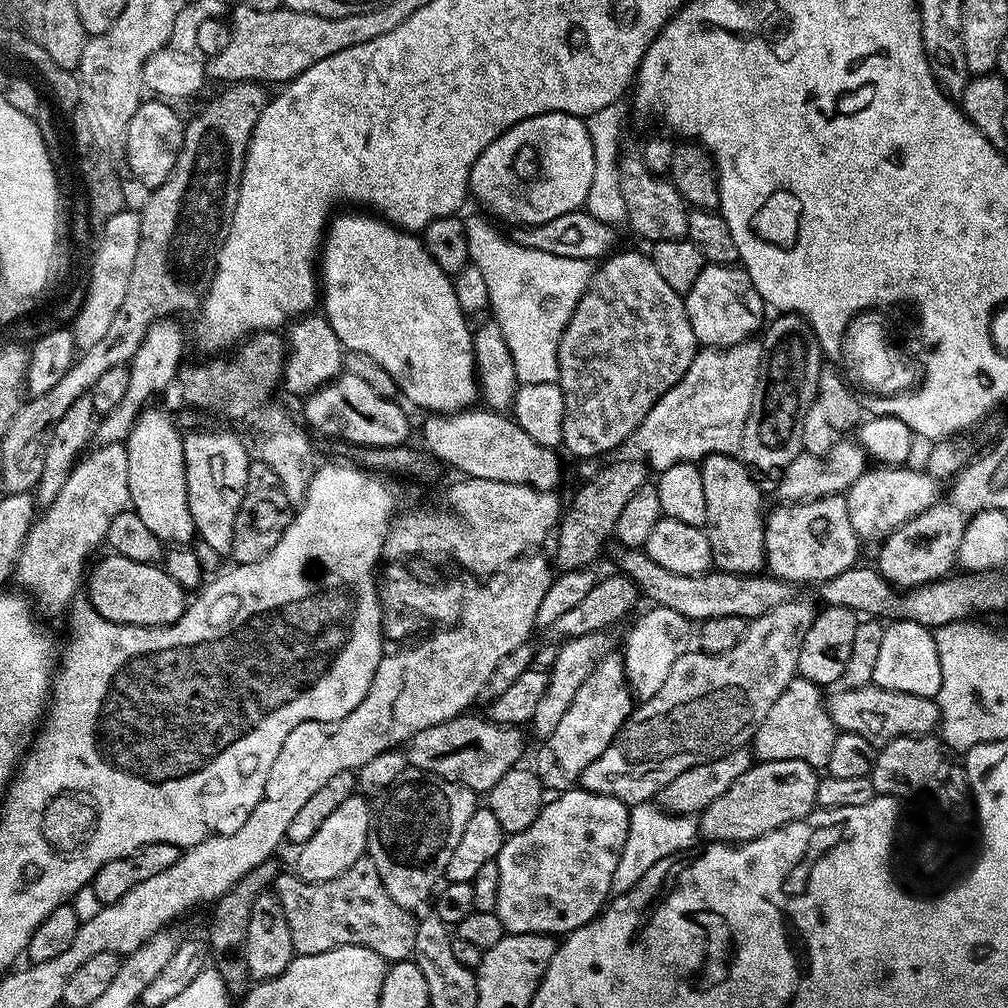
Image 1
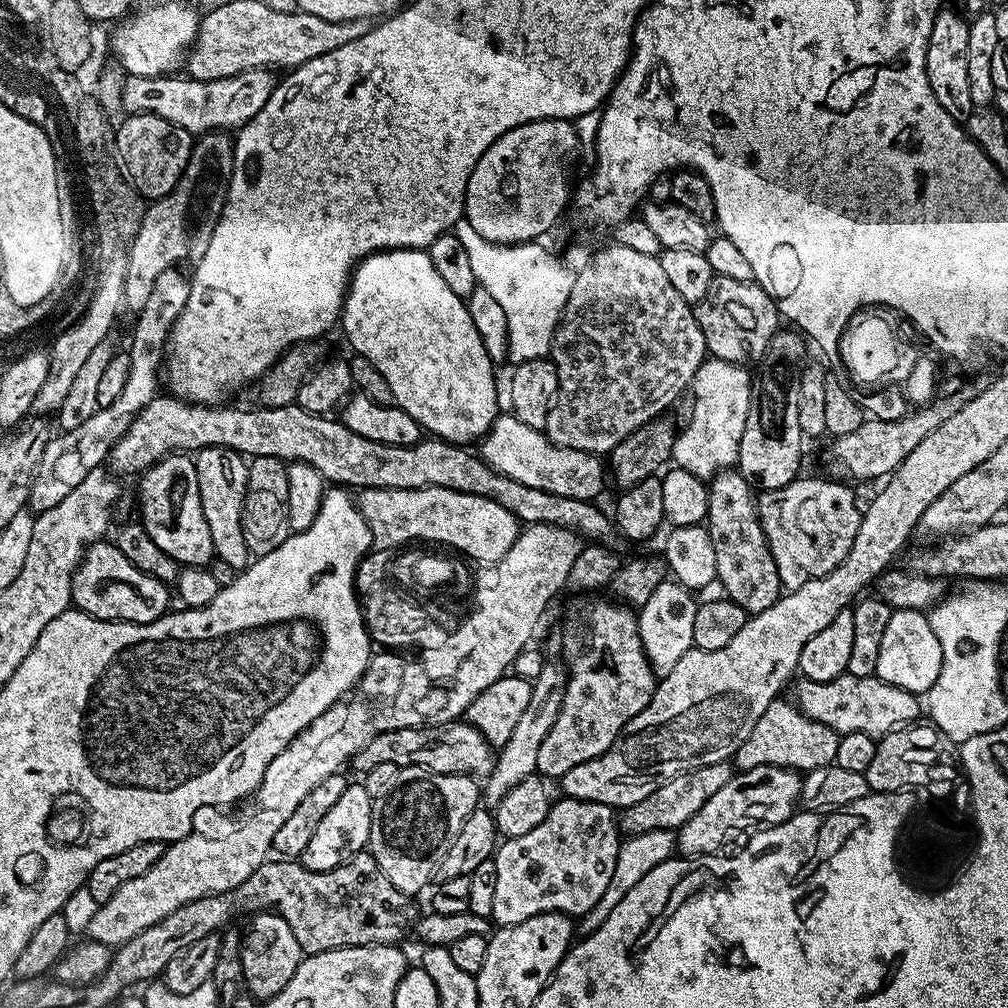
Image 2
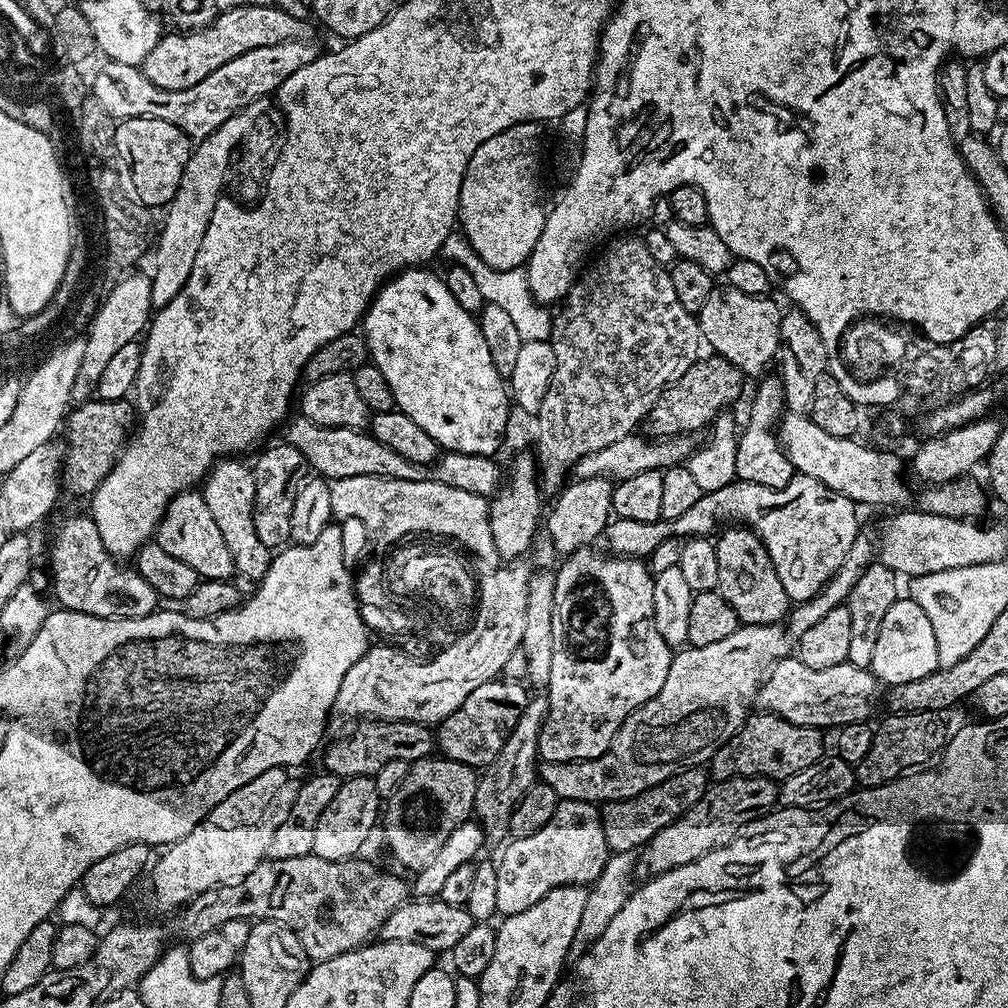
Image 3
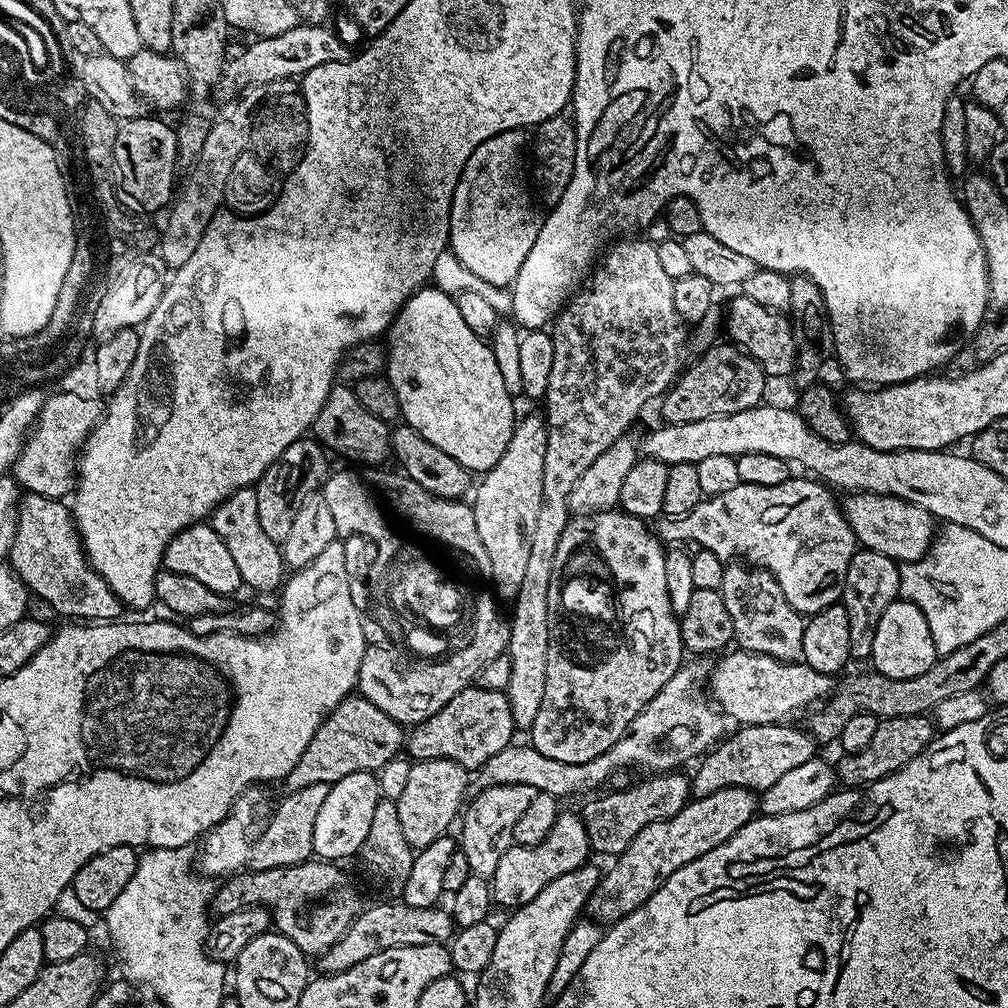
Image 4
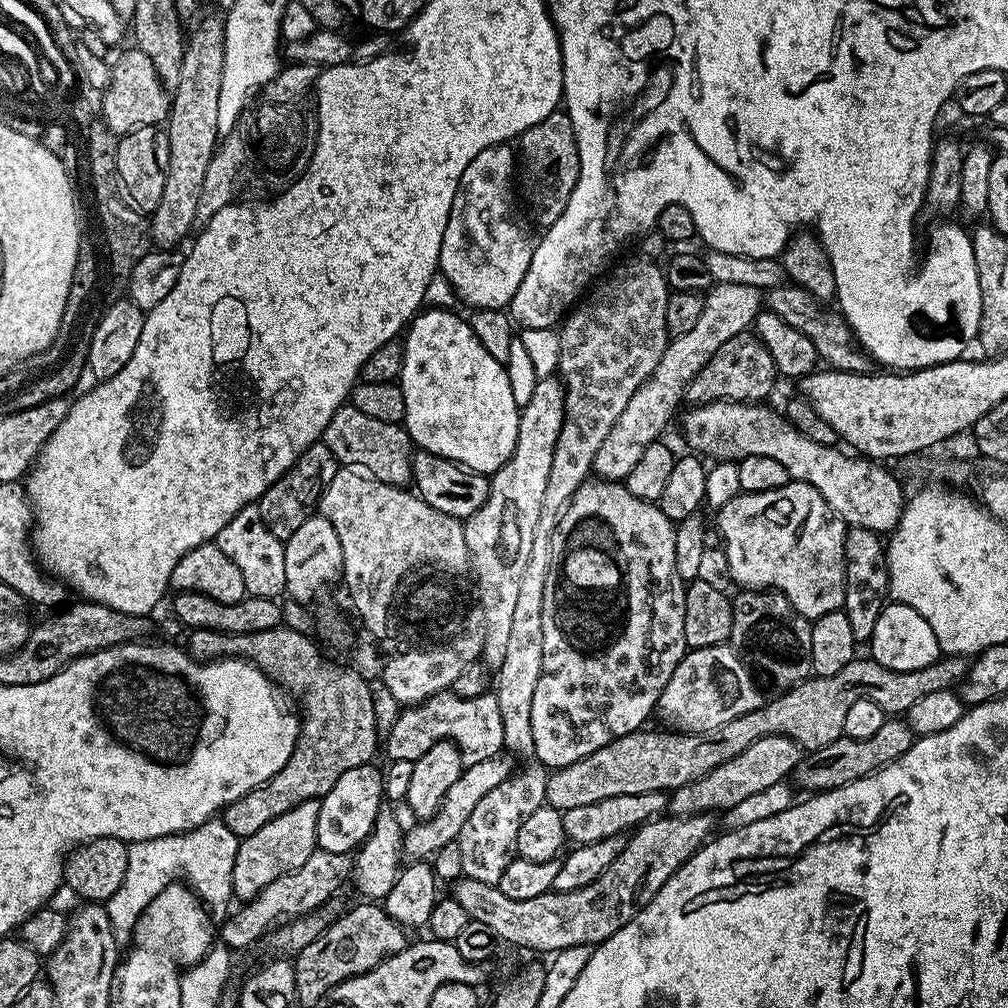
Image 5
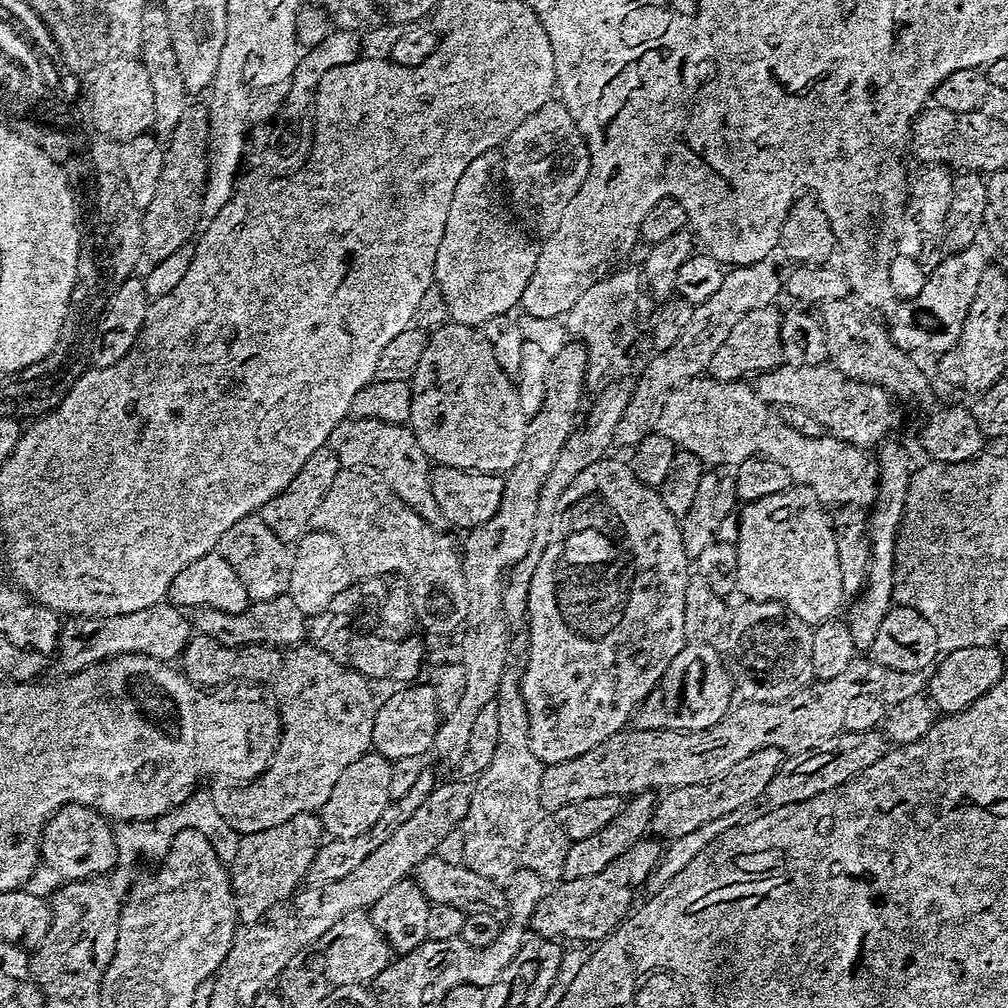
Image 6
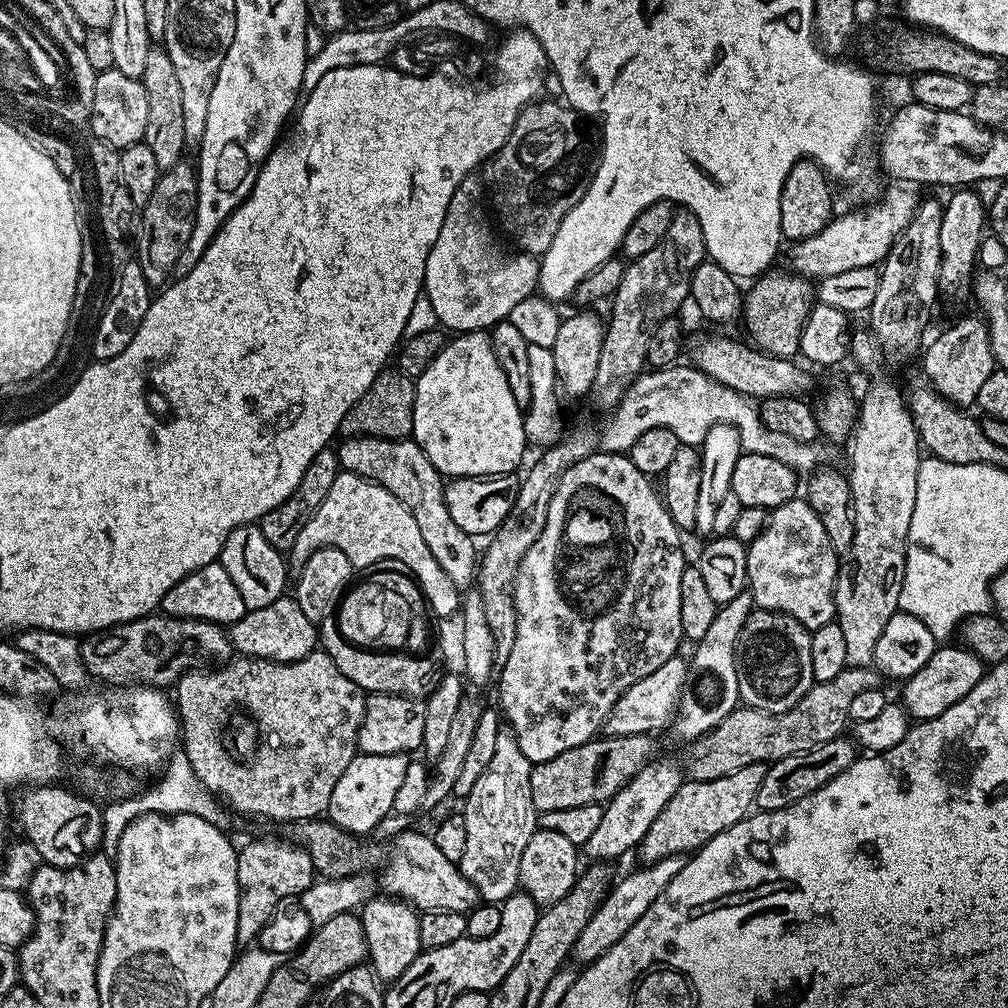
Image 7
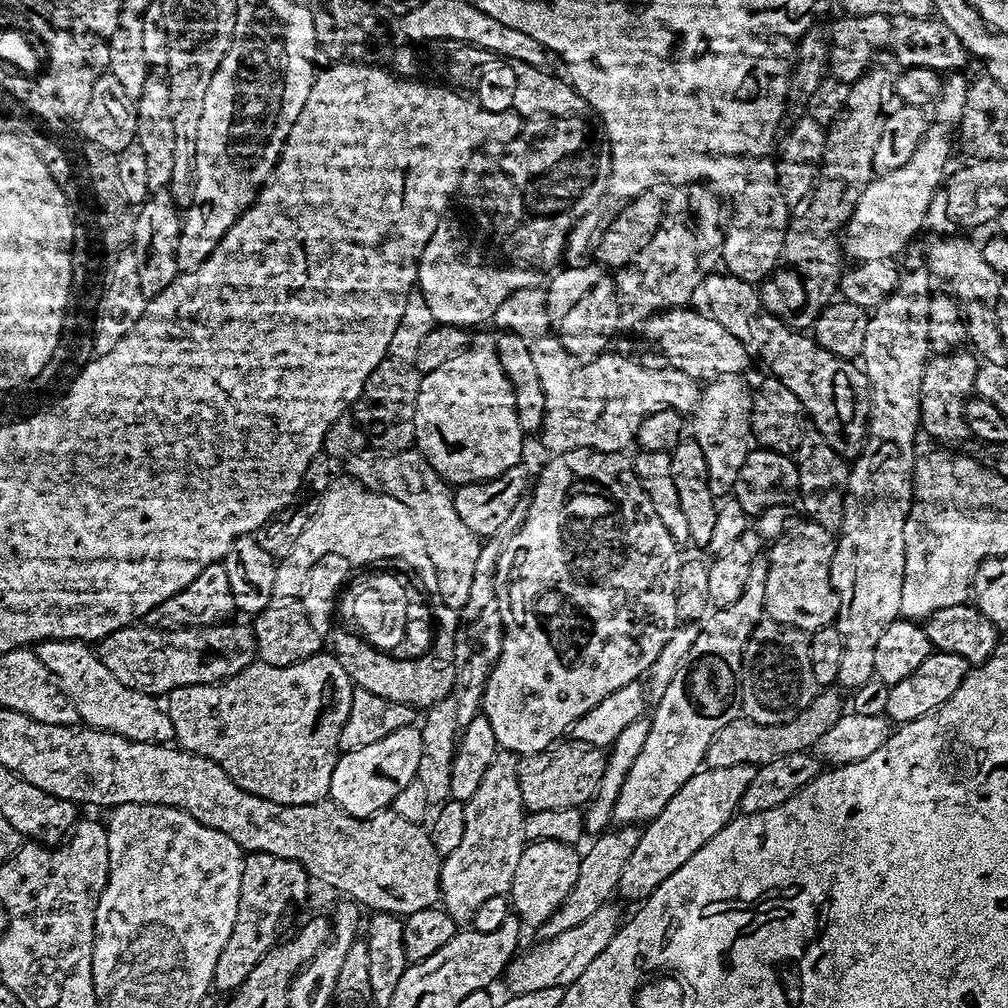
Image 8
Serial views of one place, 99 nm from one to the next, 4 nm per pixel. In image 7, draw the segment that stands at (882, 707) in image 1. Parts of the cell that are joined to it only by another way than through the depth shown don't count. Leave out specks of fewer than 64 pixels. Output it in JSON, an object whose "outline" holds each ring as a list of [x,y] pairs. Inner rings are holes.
{"outline":[[[680,654],[672,656],[665,664],[658,666],[654,674],[634,682],[634,686],[625,690],[622,698],[614,702],[608,719],[604,722],[603,731],[610,736],[646,736],[656,734],[659,728],[664,728],[667,724],[669,727],[677,715],[688,673],[688,660],[682,657]]]}

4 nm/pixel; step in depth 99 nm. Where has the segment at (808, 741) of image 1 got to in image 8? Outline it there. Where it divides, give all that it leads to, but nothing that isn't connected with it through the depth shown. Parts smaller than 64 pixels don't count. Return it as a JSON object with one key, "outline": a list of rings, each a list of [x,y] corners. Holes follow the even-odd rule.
{"outline":[[[750,764],[742,766],[722,766],[721,768],[705,767],[696,772],[666,802],[666,806],[652,820],[643,825],[638,846],[634,846],[634,854],[626,858],[626,867],[622,870],[622,878],[618,878],[618,896],[624,900],[643,902],[648,899],[657,886],[682,862],[686,862],[718,830],[722,830],[737,815],[742,794],[746,794],[746,786],[754,779],[756,768]]]}

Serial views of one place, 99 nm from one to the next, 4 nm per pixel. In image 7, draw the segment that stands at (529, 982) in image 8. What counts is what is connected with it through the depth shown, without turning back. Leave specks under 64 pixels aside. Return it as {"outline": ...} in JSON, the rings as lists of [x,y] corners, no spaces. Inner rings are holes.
{"outline":[[[684,854],[667,856],[653,864],[637,867],[637,872],[632,872],[621,880],[619,877],[609,887],[608,895],[590,918],[586,930],[578,934],[578,942],[574,949],[575,959],[591,962],[606,954],[606,950],[610,950],[610,946],[614,946],[614,942],[618,942],[618,938],[622,938],[622,934],[626,934],[626,930],[630,930],[630,926],[634,926],[634,922],[638,922],[638,918],[646,914],[648,907],[654,903],[654,898],[658,898],[658,894],[662,894],[662,890],[670,886],[670,882],[678,875],[678,870],[682,870],[682,866],[686,866],[687,861],[688,856]]]}

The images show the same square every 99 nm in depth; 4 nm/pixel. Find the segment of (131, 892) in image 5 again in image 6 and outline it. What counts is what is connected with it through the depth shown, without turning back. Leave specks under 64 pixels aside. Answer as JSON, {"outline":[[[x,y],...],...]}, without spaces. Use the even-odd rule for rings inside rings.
{"outline":[[[197,790],[192,793],[192,797],[187,802],[181,804],[179,808],[167,812],[165,816],[160,816],[151,822],[124,822],[119,825],[116,832],[119,871],[130,871],[132,863],[139,856],[164,857],[170,850],[176,834],[186,831],[188,828],[196,828],[197,831],[204,832],[212,841],[214,850],[220,855],[221,860],[230,862],[234,858],[234,854],[240,845],[240,836],[234,829],[228,828],[226,822],[222,822],[222,818],[218,818],[218,809],[215,808],[211,795],[207,791]]]}

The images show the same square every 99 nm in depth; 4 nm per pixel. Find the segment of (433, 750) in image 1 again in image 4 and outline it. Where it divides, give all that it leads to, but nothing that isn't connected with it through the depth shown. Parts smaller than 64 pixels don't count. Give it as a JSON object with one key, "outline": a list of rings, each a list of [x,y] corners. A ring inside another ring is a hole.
{"outline":[[[353,694],[342,703],[318,726],[310,746],[298,758],[294,770],[285,776],[282,784],[288,792],[302,790],[302,786],[318,784],[334,785],[346,774],[355,772],[376,772],[384,768],[386,762],[397,759],[406,748],[406,728],[394,718],[382,714],[374,702],[366,697]]]}

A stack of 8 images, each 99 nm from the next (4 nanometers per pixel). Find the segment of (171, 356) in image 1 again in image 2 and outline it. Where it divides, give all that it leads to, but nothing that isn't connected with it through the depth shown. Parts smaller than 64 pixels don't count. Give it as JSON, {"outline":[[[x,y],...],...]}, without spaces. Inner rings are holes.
{"outline":[[[168,269],[155,279],[154,286],[146,302],[137,311],[138,316],[132,340],[128,346],[131,358],[129,377],[126,378],[125,389],[114,402],[106,407],[99,408],[82,426],[74,426],[61,431],[61,436],[53,435],[49,439],[46,450],[42,450],[42,462],[36,471],[32,489],[28,495],[28,504],[33,513],[39,514],[50,510],[50,506],[58,506],[66,494],[70,494],[86,479],[90,470],[101,467],[122,434],[129,429],[131,422],[145,406],[154,400],[159,393],[158,376],[166,360],[168,336],[172,331],[174,321],[182,312],[182,307],[189,298],[189,277],[180,272],[181,269]]]}

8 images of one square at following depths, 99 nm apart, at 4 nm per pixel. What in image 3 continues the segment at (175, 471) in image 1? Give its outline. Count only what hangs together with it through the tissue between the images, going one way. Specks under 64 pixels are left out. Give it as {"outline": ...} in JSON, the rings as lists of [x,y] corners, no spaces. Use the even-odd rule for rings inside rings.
{"outline":[[[203,491],[180,492],[172,499],[160,519],[160,525],[156,527],[154,542],[162,546],[166,554],[186,562],[186,566],[190,566],[190,570],[194,570],[197,577],[231,581],[237,575],[234,558],[230,558],[230,549],[222,539],[214,517],[210,515],[210,506],[206,506]]]}

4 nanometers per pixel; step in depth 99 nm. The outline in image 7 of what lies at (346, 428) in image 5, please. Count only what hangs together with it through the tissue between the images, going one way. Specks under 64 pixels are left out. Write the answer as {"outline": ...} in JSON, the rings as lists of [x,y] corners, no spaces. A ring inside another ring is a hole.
{"outline":[[[352,435],[349,440],[341,442],[340,448],[335,449],[341,469],[373,480],[375,484],[390,490],[394,498],[401,500],[410,510],[414,522],[418,522],[418,530],[422,530],[422,539],[426,546],[430,546],[430,554],[434,554],[434,559],[438,566],[442,566],[446,578],[450,578],[450,582],[456,588],[467,589],[476,579],[477,541],[468,536],[466,530],[461,530],[454,518],[450,518],[450,510],[446,510],[444,498],[445,481],[440,471],[432,465],[430,458],[426,458],[426,454],[411,438],[387,440],[377,436]]]}

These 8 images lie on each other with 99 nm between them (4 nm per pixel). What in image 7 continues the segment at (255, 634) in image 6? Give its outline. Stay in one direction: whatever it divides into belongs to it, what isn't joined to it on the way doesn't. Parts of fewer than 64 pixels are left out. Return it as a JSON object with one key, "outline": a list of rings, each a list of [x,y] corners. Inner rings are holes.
{"outline":[[[291,595],[279,596],[270,606],[249,610],[238,622],[230,626],[233,649],[240,656],[254,656],[257,660],[277,660],[289,664],[317,651],[318,628],[313,620],[302,614],[302,606]]]}

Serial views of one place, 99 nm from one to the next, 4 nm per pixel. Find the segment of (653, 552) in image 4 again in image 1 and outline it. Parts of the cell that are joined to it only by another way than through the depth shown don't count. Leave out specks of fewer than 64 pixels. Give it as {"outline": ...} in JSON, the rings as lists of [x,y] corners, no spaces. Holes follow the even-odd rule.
{"outline":[[[605,655],[592,673],[578,686],[570,702],[570,710],[562,714],[558,726],[548,736],[543,737],[540,749],[536,752],[534,771],[545,789],[559,794],[575,785],[582,770],[610,746],[618,730],[627,722],[634,711],[634,697],[624,678],[624,661],[619,655]]]}

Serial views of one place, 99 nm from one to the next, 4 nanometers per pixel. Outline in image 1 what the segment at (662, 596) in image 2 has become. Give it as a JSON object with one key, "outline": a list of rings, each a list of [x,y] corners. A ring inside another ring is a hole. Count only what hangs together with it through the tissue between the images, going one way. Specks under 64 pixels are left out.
{"outline":[[[659,606],[649,607],[649,612],[644,612],[636,620],[636,625],[628,632],[624,640],[624,678],[635,699],[643,702],[654,698],[658,690],[662,690],[662,682],[666,682],[670,674],[670,666],[679,658],[682,651],[680,639],[684,631],[690,628],[689,621],[685,620],[678,610],[661,608]]]}

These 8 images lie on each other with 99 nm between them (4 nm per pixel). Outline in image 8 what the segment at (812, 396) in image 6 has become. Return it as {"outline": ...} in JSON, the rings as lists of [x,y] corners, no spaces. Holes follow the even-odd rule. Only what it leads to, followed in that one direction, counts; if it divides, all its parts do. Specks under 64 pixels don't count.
{"outline":[[[691,307],[669,308],[666,312],[658,312],[654,316],[649,316],[643,321],[644,336],[649,340],[649,345],[654,346],[655,351],[668,359],[669,368],[677,368],[682,370],[682,374],[691,376],[697,382],[707,382],[715,380],[717,376],[730,376],[733,374],[743,373],[743,368],[747,366],[750,360],[750,354],[742,346],[742,342],[738,342],[738,338],[734,338],[734,334],[730,334],[726,330],[722,330],[722,326],[718,326],[718,322],[714,322],[712,317],[703,311],[691,312]]]}

